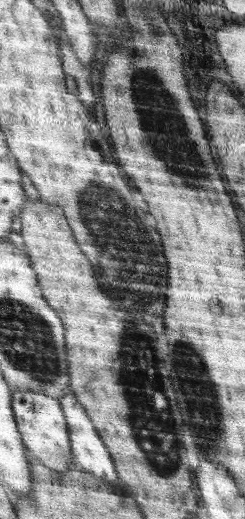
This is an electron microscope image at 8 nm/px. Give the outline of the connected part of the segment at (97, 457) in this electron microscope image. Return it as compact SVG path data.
M72 387L66 390L65 398L60 400L72 429L74 462L84 471L106 478L108 482L116 482L118 478L114 461L89 411L78 400Z

